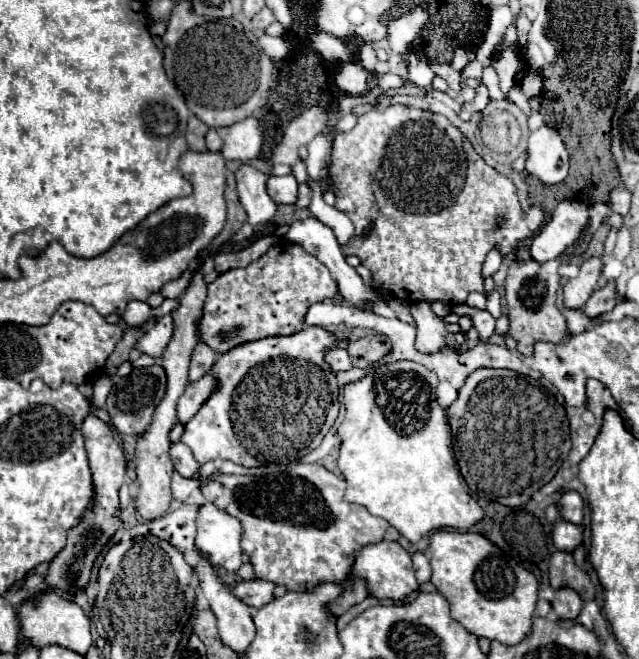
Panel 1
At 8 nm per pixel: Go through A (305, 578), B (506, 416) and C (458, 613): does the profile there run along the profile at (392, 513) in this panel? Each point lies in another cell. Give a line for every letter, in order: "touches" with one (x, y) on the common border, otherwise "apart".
A: touches (359, 504)
B: touches (455, 457)
C: touches (449, 529)

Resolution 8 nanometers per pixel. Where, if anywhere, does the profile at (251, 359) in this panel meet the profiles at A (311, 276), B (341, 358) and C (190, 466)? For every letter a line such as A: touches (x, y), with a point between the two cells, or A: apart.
A: touches (262, 338)
B: touches (327, 360)
C: touches (191, 452)

